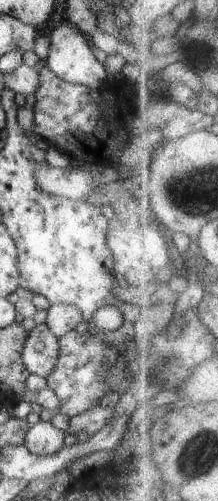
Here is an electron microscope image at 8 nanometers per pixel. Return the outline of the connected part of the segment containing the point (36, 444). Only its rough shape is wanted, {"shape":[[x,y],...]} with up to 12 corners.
{"shape":[[51,421],[28,429],[23,444],[38,456],[63,449],[66,434]]}

